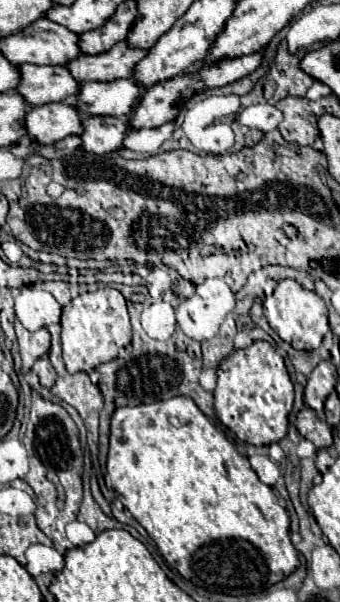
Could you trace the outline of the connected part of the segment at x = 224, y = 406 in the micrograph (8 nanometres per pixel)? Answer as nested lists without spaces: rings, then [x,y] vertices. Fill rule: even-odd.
[[[253,341],[253,345],[229,353],[219,363],[217,387],[213,393],[217,417],[241,441],[261,447],[281,441],[287,435],[289,411],[293,407],[293,383],[283,357],[267,341]]]

